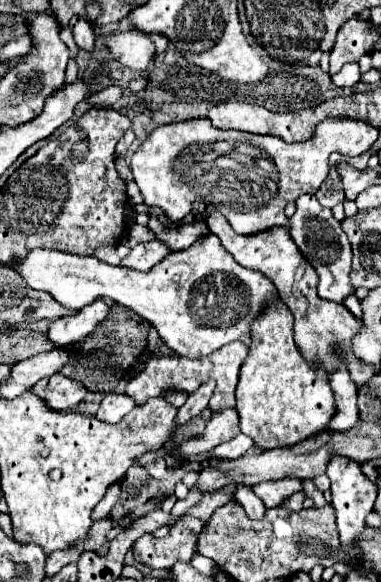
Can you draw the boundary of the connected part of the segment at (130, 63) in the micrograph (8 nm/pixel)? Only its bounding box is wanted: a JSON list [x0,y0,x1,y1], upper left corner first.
[108,30,156,70]

